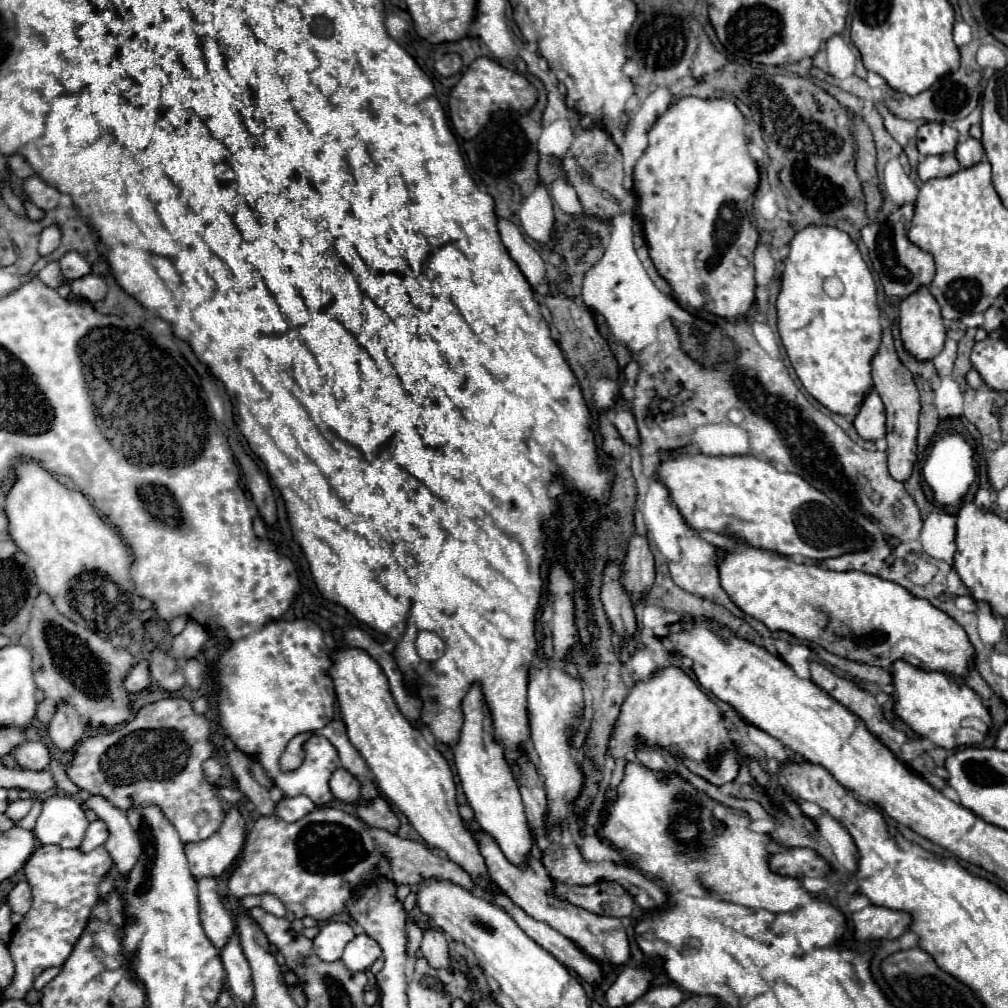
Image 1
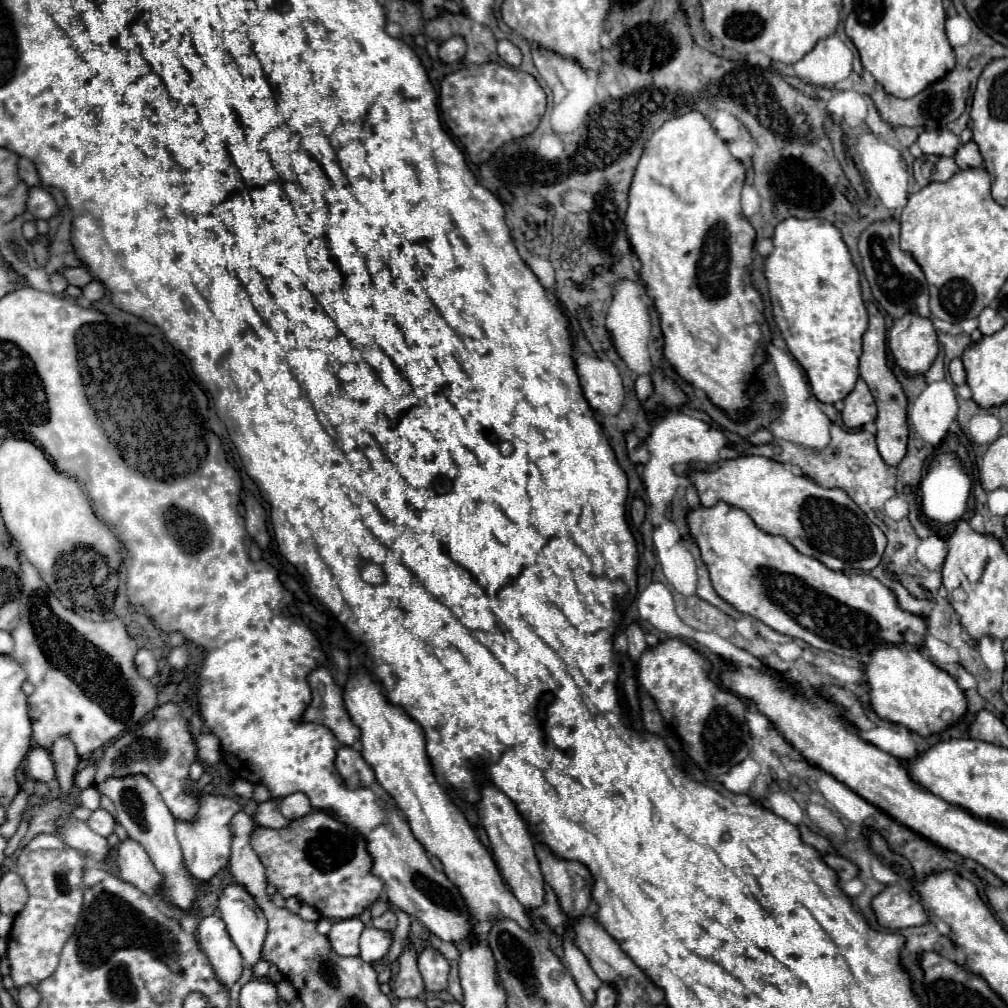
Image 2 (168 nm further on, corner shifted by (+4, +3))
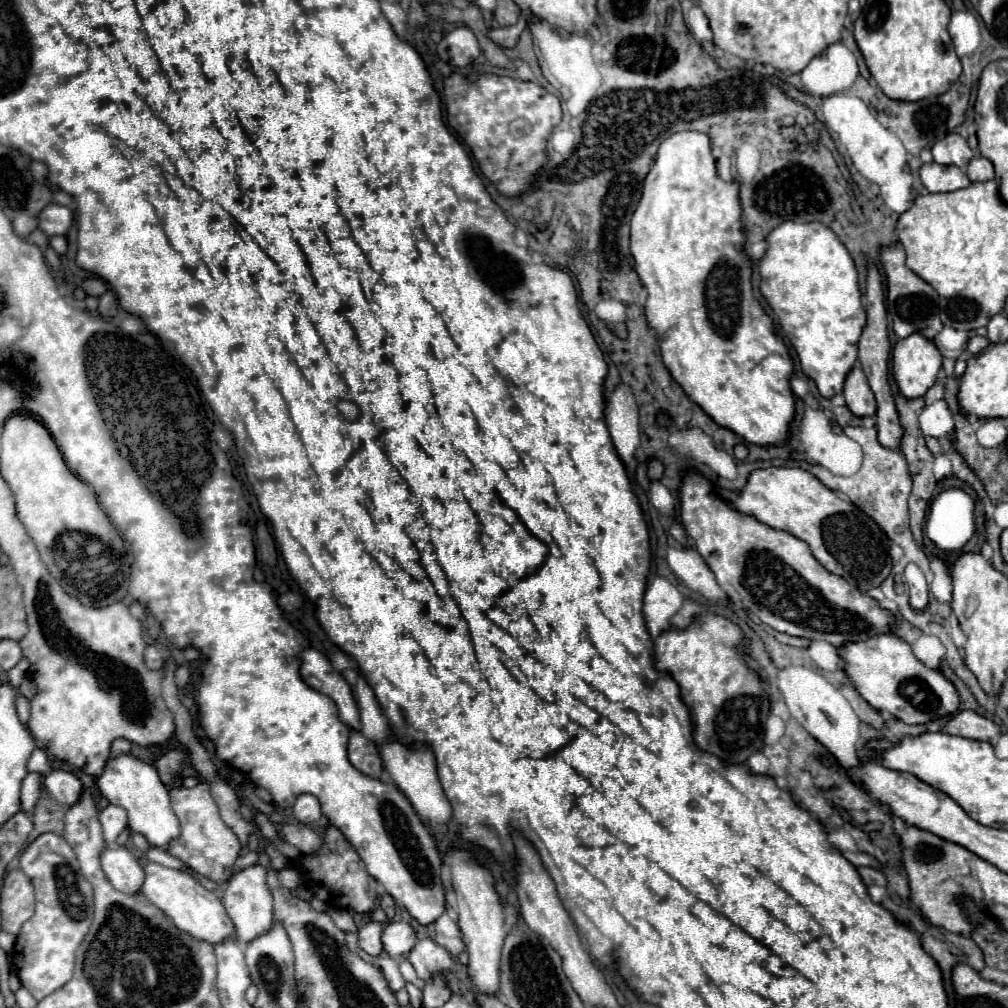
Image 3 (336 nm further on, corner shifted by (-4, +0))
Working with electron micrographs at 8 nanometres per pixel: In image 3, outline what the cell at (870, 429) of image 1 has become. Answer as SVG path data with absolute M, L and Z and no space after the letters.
M854 366L844 382L844 398L850 412L858 418L874 416L876 414L876 398L868 386L866 374L860 370L860 366Z

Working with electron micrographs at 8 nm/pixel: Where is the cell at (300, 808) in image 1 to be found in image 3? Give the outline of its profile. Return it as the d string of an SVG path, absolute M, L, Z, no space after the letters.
M302 794L302 796L298 796L298 800L296 800L296 804L292 806L292 810L294 810L294 816L296 816L302 824L316 822L316 820L322 816L322 812L320 812L320 802L318 802L318 798L312 796L312 794Z

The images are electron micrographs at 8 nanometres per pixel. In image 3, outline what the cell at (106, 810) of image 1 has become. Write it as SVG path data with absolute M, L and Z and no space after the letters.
M148 862L142 866L144 868L144 884L142 884L142 894L154 904L158 906L164 914L168 914L168 918L172 918L172 922L184 930L186 934L192 934L198 940L204 940L208 944L216 944L226 936L234 934L234 926L222 906L222 900L206 890L198 880L194 880L190 874L182 872L182 870L172 870L168 866L156 864L156 862Z

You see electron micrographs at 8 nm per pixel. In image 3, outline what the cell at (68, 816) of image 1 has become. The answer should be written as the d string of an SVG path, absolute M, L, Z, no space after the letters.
M106 846L100 854L100 862L102 862L104 874L114 884L116 890L126 892L126 894L134 894L140 890L144 882L144 870L128 848Z

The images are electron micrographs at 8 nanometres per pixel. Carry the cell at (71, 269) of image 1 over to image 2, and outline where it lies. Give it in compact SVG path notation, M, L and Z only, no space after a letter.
M84 267L66 269L62 275L68 279L68 283L70 283L70 285L76 285L76 287L84 287L84 285L88 285L88 283L92 281L92 275L90 275Z

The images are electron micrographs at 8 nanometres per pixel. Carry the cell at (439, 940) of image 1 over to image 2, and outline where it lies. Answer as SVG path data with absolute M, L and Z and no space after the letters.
M426 947L422 955L418 957L418 971L422 975L422 983L426 991L444 991L446 989L450 965L440 951Z

